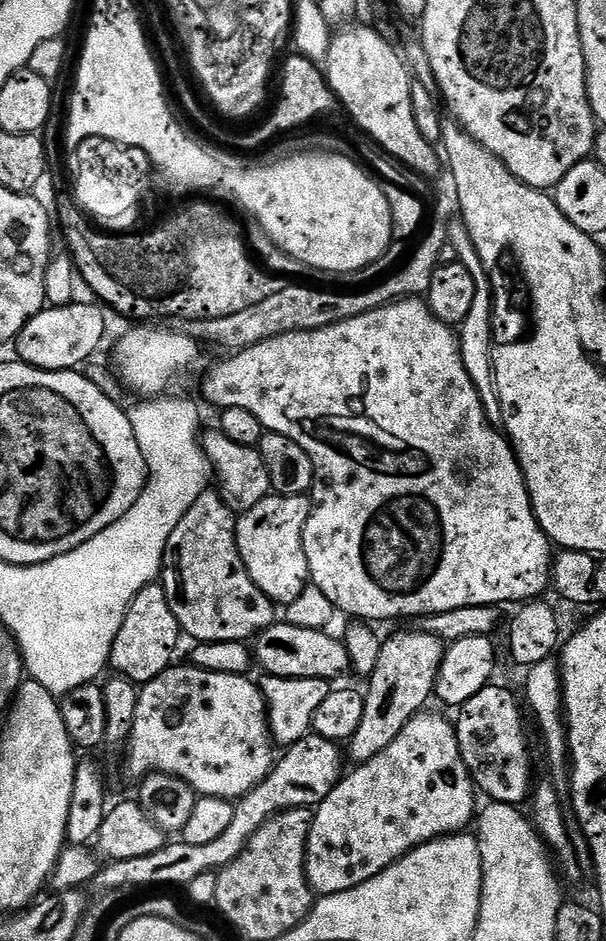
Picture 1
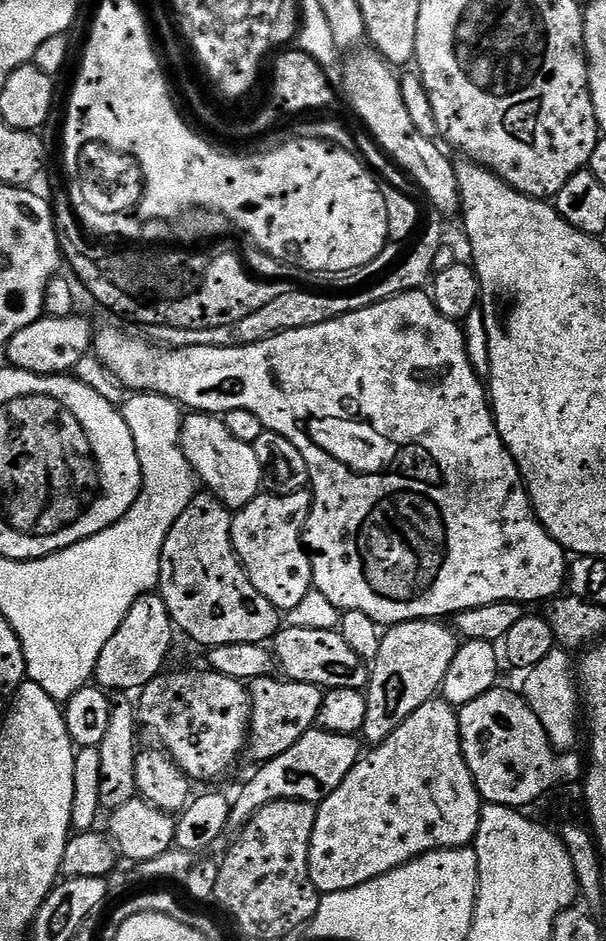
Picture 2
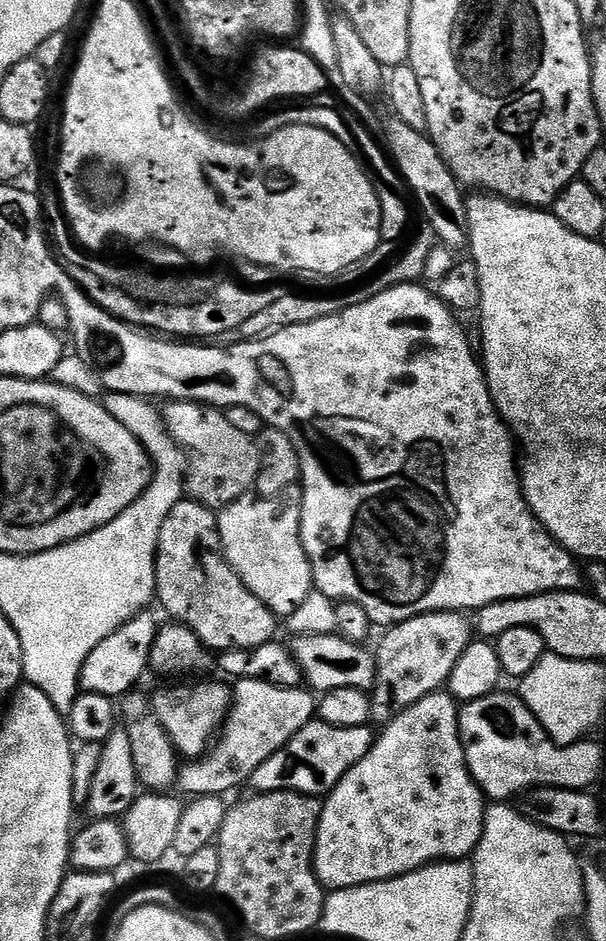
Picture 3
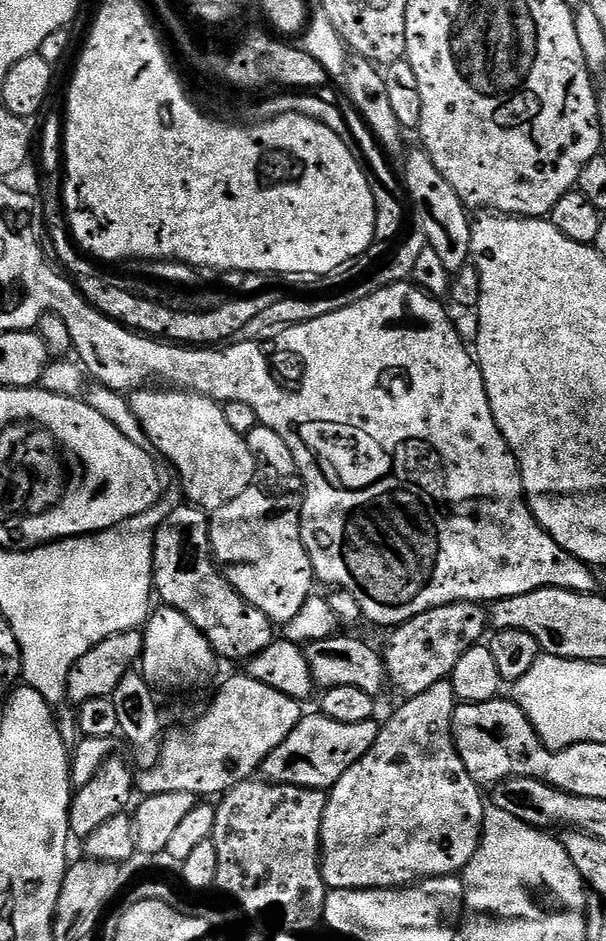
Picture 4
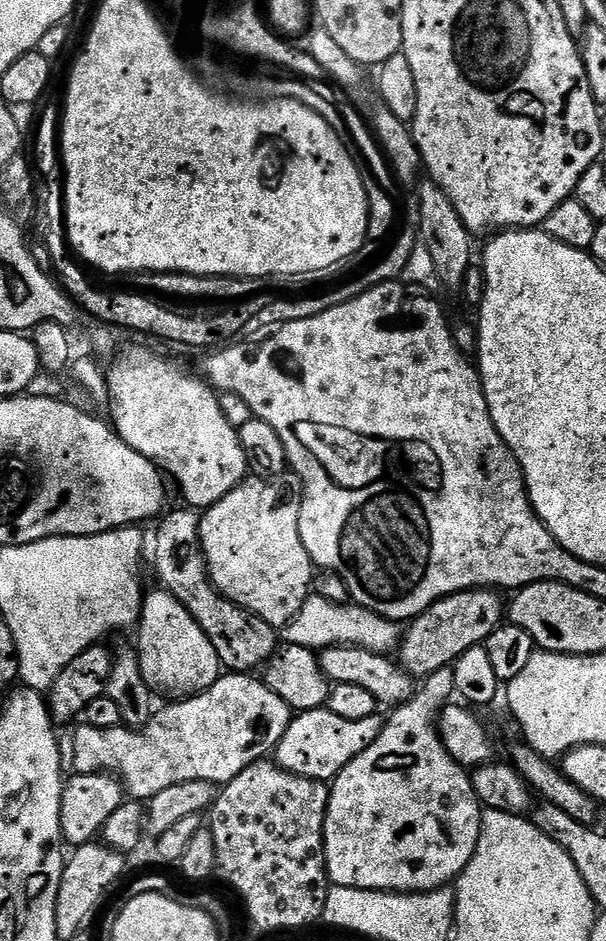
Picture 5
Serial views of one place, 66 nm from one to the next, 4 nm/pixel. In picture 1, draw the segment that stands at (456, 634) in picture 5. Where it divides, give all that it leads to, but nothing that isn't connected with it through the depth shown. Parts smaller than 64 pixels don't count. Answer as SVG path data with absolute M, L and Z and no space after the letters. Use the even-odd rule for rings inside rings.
M417 630L417 632L396 632L389 640L382 643L382 654L378 654L378 666L374 666L374 674L367 677L366 691L364 692L364 709L362 710L362 723L358 725L358 730L352 735L352 739L347 741L346 752L353 756L353 761L363 762L374 758L402 734L406 722L415 716L417 712L425 707L424 704L429 699L433 699L436 690L436 679L440 664L444 660L445 641L430 635L429 632Z

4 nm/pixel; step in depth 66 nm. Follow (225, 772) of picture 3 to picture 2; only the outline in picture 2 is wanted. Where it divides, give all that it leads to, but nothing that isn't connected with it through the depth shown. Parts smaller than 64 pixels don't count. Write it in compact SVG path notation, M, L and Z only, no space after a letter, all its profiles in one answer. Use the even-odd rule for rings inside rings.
M263 676L247 685L252 714L246 737L246 752L256 762L272 760L278 754L286 754L302 734L316 724L318 706L322 706L324 692L317 684L303 684L287 678Z

